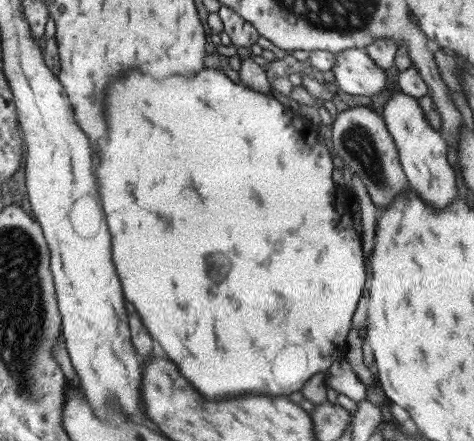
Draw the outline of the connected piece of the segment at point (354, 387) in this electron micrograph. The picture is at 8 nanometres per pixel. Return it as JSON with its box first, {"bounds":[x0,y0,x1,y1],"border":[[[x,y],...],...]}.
{"bounds":[327,356,367,403],"border":[[[338,356],[329,368],[327,385],[338,393],[343,393],[357,403],[367,397],[367,386],[360,381],[344,356]]]}

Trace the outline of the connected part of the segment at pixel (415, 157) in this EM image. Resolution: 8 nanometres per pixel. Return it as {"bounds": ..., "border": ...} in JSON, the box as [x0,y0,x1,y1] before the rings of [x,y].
{"bounds":[382,90,458,210],"border":[[[392,90],[384,99],[382,115],[398,149],[402,171],[412,191],[416,191],[434,210],[446,210],[458,197],[458,172],[447,160],[447,142],[434,130],[421,109],[419,100],[404,91]]]}

